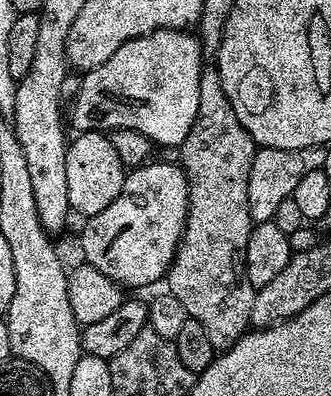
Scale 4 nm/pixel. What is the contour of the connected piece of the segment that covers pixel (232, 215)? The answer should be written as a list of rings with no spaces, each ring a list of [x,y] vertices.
[[[209,65],[202,70],[199,77],[199,113],[191,125],[191,133],[180,145],[179,165],[185,170],[189,182],[189,212],[185,218],[185,228],[181,240],[177,243],[177,252],[167,272],[168,294],[174,295],[183,305],[191,319],[199,321],[210,339],[214,352],[226,351],[235,341],[250,330],[251,305],[255,288],[247,277],[247,241],[254,229],[254,221],[249,212],[247,201],[247,181],[251,173],[251,161],[258,146],[239,125],[227,93],[219,81],[216,66]]]

